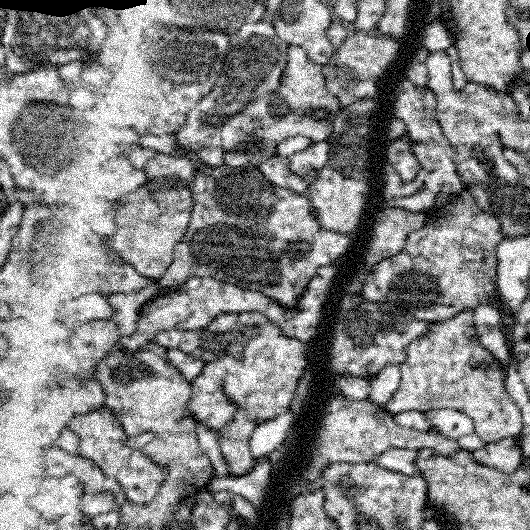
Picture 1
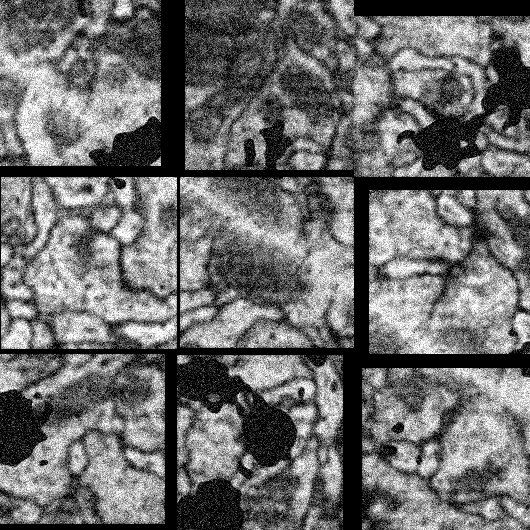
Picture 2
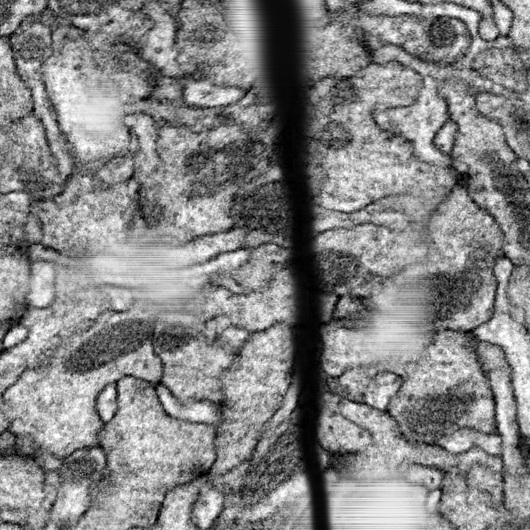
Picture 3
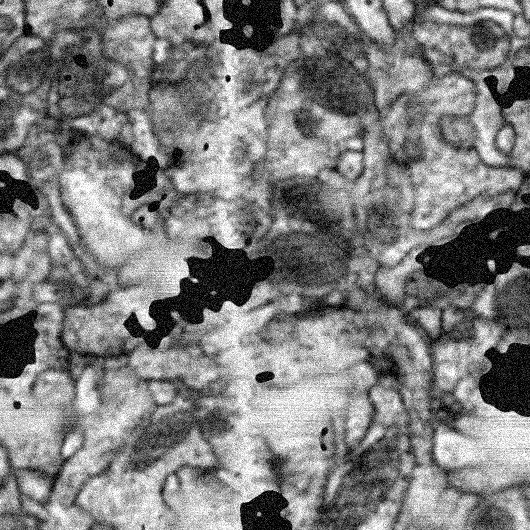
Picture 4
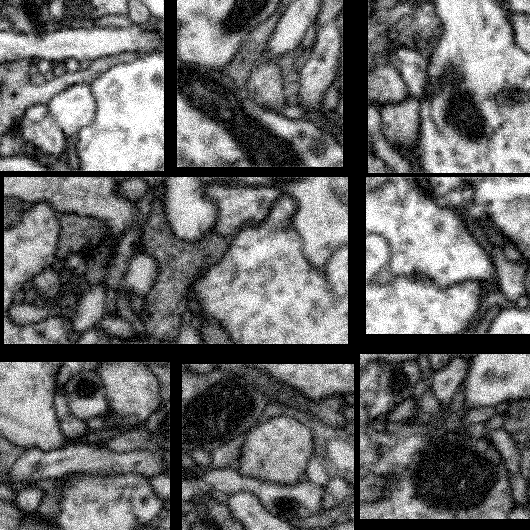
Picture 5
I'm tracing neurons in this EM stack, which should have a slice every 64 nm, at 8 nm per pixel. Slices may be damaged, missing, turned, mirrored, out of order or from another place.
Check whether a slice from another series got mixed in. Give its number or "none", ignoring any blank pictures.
5

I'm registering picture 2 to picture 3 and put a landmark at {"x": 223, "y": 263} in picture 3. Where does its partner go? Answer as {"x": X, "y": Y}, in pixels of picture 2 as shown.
{"x": 198, "y": 319}

